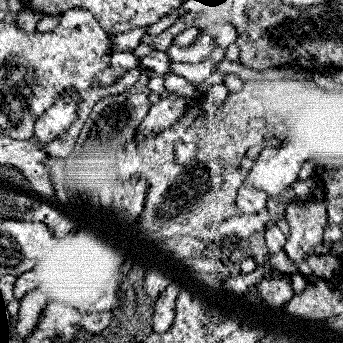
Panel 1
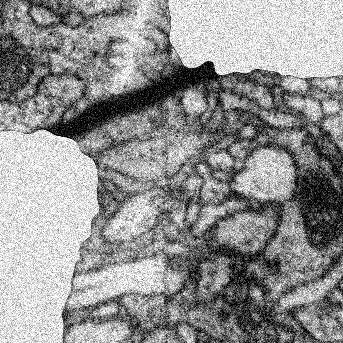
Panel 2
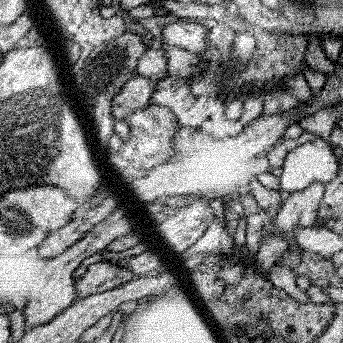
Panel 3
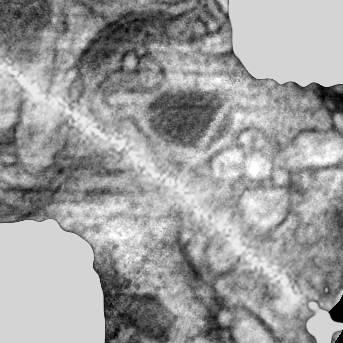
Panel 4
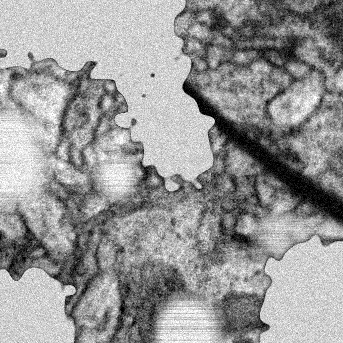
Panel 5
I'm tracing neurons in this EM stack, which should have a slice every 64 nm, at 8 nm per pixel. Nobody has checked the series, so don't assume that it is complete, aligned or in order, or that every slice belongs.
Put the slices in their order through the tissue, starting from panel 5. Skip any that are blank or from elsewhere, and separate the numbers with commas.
5, 4, 1, 3, 2

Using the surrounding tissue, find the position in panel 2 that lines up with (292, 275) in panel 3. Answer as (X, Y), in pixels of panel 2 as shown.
(241, 296)

